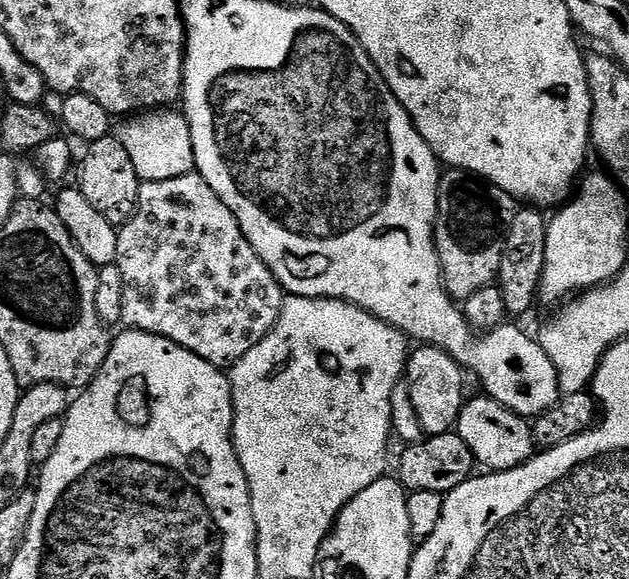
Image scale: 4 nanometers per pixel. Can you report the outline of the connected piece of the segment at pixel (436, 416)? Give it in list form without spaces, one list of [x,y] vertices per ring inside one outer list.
[[[419,345],[410,352],[405,368],[405,382],[413,405],[417,409],[417,417],[421,420],[421,429],[424,436],[448,434],[458,424],[459,411],[463,408],[465,394],[463,395],[463,375],[464,368],[459,366],[453,356],[447,351],[442,351],[440,347],[434,345]]]

